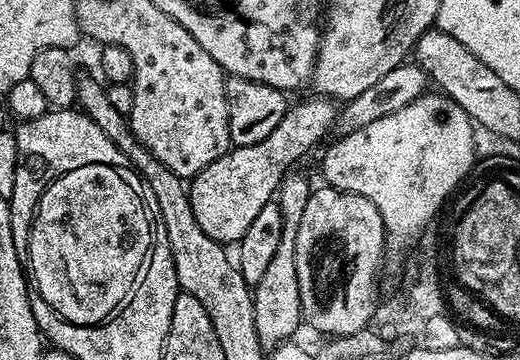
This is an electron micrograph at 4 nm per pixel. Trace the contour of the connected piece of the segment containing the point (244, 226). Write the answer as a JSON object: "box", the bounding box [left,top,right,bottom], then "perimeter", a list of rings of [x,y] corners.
{"box":[189,98,337,246],"perimeter":[[[314,98],[315,100],[303,100],[300,104],[292,103],[287,109],[285,118],[265,142],[253,142],[253,146],[232,147],[231,151],[226,152],[217,162],[209,162],[205,170],[201,170],[190,181],[189,191],[191,193],[191,205],[193,214],[197,217],[197,226],[209,234],[217,243],[224,246],[234,245],[249,230],[253,218],[264,206],[272,203],[276,199],[279,191],[279,183],[283,177],[292,171],[293,166],[306,152],[311,152],[327,136],[330,128],[334,129],[337,124],[337,104],[330,98]]]}

